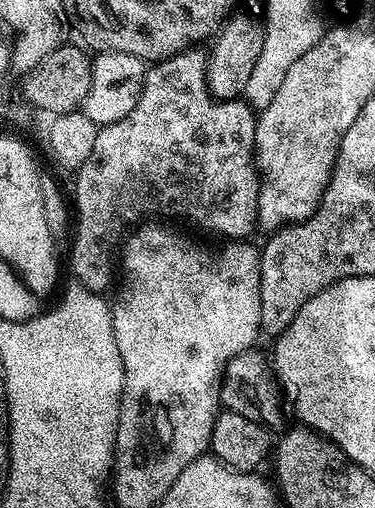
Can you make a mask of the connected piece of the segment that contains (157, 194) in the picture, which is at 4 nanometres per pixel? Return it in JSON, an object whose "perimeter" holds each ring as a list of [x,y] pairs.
{"perimeter":[[[190,46],[152,63],[144,71],[143,89],[137,98],[137,106],[133,106],[133,110],[129,110],[121,122],[100,127],[97,142],[93,142],[93,151],[74,173],[71,272],[78,284],[90,292],[106,293],[111,279],[117,276],[116,265],[115,268],[111,265],[114,260],[116,263],[117,249],[124,243],[129,230],[144,222],[156,218],[167,222],[184,220],[199,232],[227,236],[223,238],[231,242],[242,241],[250,237],[247,235],[251,231],[256,231],[259,223],[260,178],[255,159],[257,116],[243,98],[216,99],[207,88],[208,53],[199,48],[202,47]]]}

